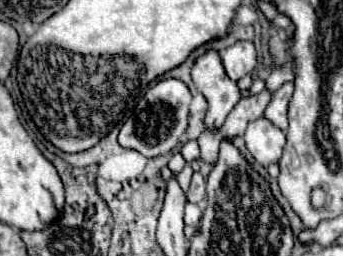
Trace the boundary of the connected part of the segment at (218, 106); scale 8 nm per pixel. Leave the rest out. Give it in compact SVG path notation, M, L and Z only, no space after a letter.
M205 51L191 67L191 77L199 93L205 95L209 103L209 111L205 117L207 129L221 127L231 107L241 99L239 87L231 81L223 69L219 51Z

